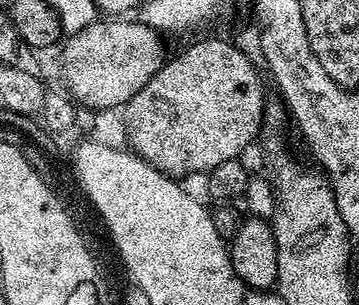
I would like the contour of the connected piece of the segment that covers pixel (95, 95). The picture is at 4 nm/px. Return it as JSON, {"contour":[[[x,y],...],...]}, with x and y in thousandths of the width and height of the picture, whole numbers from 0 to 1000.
{"contour":[[[273,62],[231,102],[201,111],[178,138],[181,164],[170,174],[170,226],[181,236],[175,275],[206,334],[231,341],[256,364],[276,357],[334,361],[448,230],[465,197],[460,148],[429,98],[393,62]]]}

